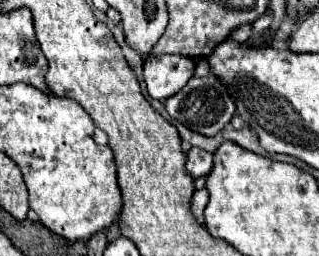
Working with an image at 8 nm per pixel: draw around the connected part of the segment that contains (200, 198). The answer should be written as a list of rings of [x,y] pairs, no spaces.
[[[205,187],[199,189],[199,191],[195,191],[191,211],[193,211],[193,215],[195,215],[199,221],[203,221],[203,209],[207,207],[207,201],[209,201],[209,197],[207,197],[207,189],[205,189]]]

